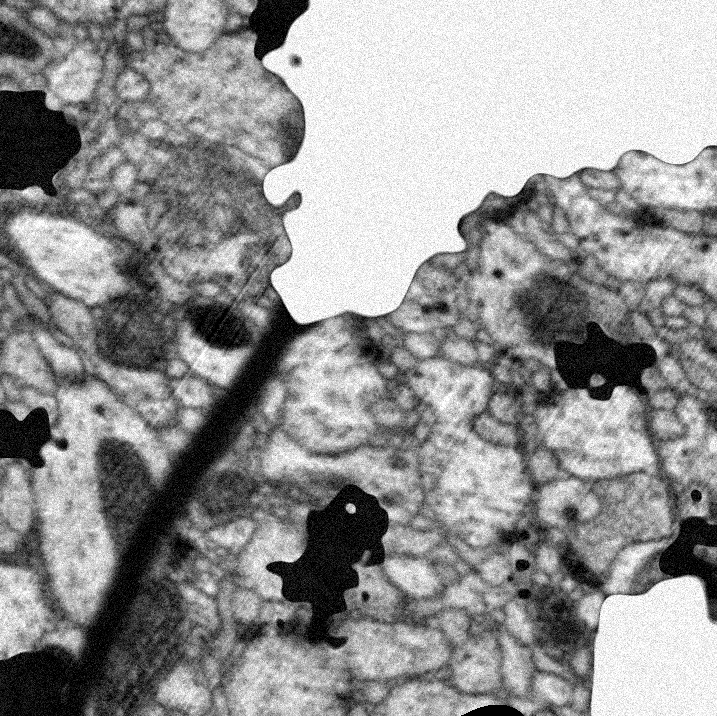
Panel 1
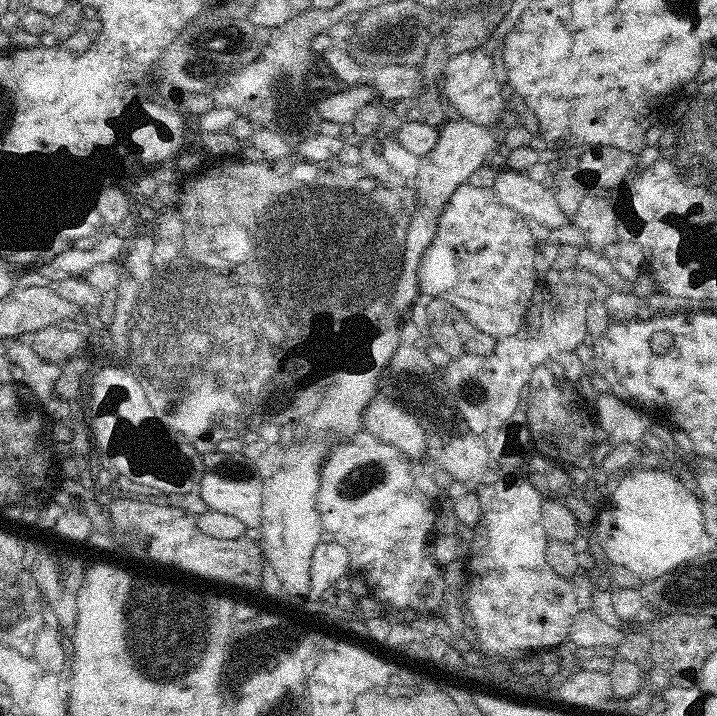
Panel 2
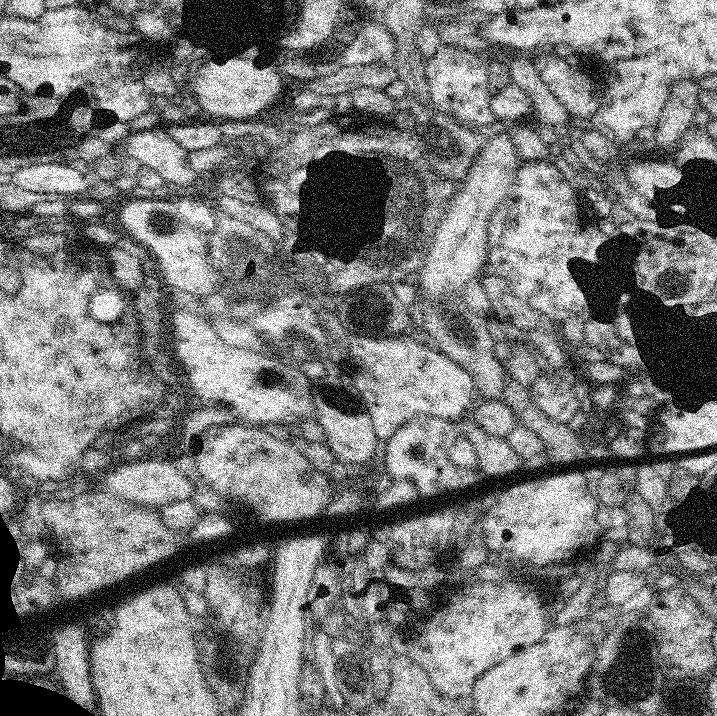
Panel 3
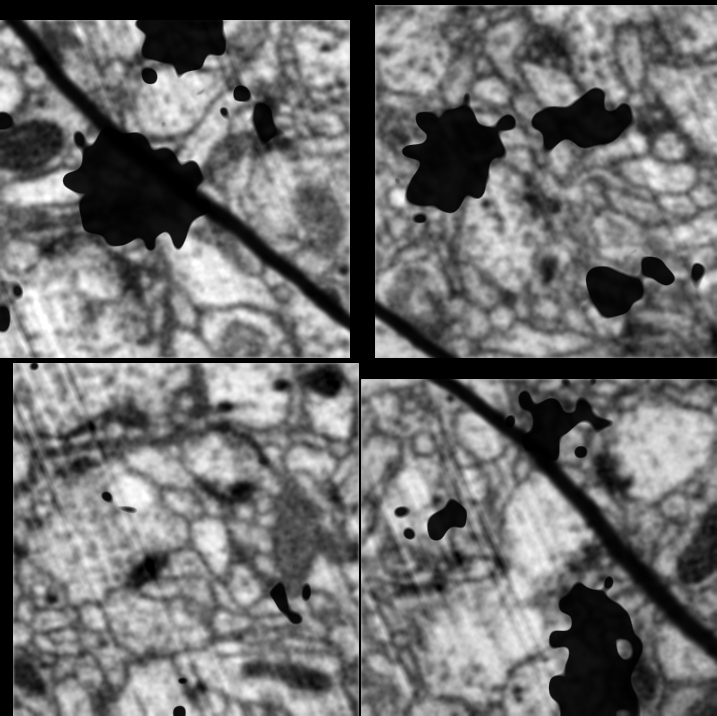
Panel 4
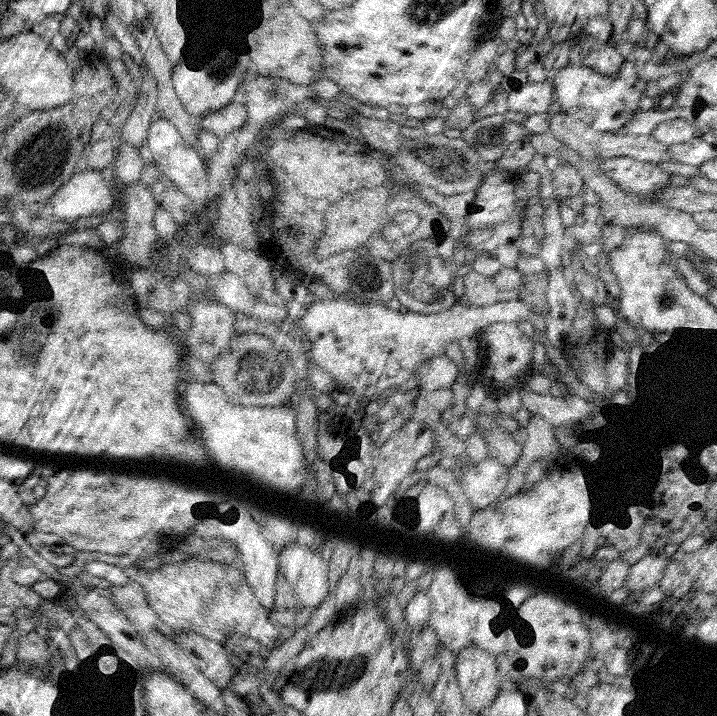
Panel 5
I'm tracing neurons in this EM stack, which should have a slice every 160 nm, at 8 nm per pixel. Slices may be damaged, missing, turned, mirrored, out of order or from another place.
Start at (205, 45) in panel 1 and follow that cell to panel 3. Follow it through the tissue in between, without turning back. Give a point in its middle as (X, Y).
(232, 89)

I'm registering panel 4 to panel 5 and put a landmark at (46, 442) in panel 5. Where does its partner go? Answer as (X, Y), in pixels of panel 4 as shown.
(77, 394)

